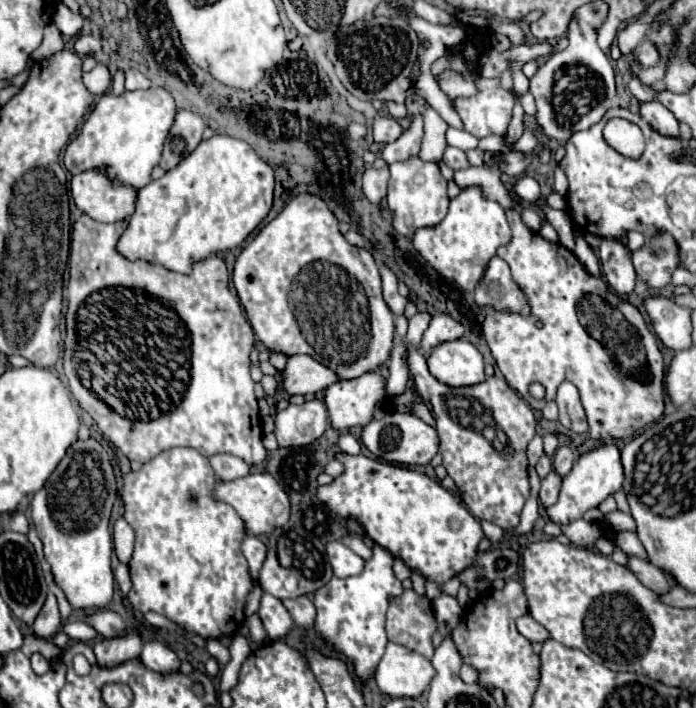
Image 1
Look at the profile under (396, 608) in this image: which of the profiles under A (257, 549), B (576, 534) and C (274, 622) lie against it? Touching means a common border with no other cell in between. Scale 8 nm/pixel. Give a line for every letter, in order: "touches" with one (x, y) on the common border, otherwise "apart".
A: apart
B: apart
C: apart

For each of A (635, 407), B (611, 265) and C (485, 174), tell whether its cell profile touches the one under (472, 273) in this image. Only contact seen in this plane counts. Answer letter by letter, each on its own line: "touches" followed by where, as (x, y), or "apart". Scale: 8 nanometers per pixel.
A: touches (510, 231)
B: apart
C: touches (484, 197)

